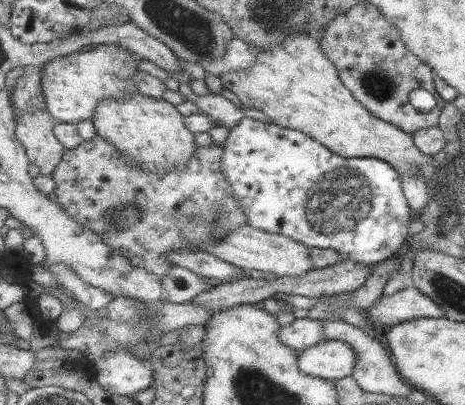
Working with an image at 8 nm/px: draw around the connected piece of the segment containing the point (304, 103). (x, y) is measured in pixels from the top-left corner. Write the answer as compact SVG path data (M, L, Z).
M294 31L282 42L274 43L269 49L251 46L257 55L250 68L244 70L231 70L219 76L222 86L230 90L247 108L261 110L269 117L269 122L299 130L310 138L325 145L334 154L344 158L374 157L389 162L401 175L414 171L425 176L429 184L435 179L438 164L430 163L431 156L422 154L416 147L414 133L408 133L381 118L376 118L354 95L340 78L337 66L328 58L322 48L320 34L301 33Z

